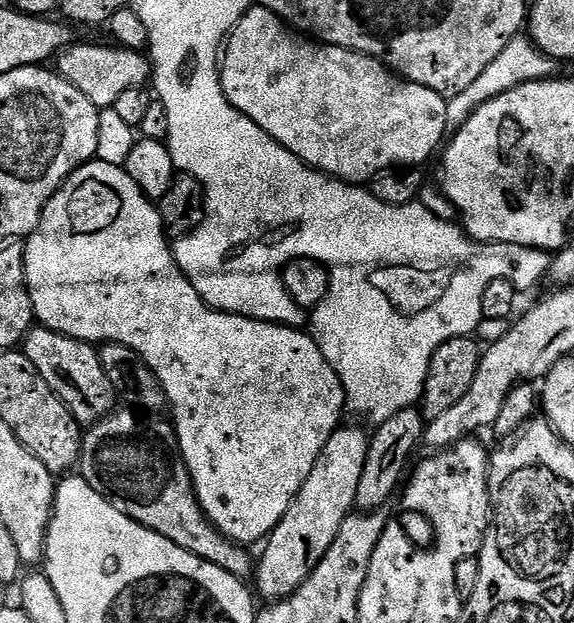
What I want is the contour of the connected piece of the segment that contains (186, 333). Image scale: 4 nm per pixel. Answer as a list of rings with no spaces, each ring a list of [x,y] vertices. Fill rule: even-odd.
[[[98,159],[80,165],[49,200],[39,219],[37,229],[27,238],[24,246],[25,282],[31,295],[34,318],[44,328],[61,333],[64,337],[74,337],[77,341],[90,343],[126,345],[134,349],[142,362],[153,368],[153,374],[157,376],[165,392],[168,408],[170,410],[173,408],[171,425],[175,430],[177,446],[193,480],[193,490],[199,507],[205,513],[205,518],[228,541],[236,541],[239,545],[253,547],[257,540],[260,542],[268,538],[275,526],[283,519],[295,495],[299,495],[303,483],[307,483],[307,475],[311,475],[311,467],[315,467],[315,459],[319,459],[319,451],[327,447],[327,439],[331,439],[333,432],[342,424],[341,412],[344,414],[347,409],[343,383],[339,383],[339,375],[335,375],[331,363],[323,359],[323,351],[319,351],[312,336],[301,329],[276,325],[270,321],[257,321],[254,317],[240,317],[234,313],[220,313],[218,309],[209,306],[209,303],[199,295],[199,291],[191,287],[191,283],[179,267],[171,238],[165,232],[160,208],[150,201],[144,191],[137,186],[135,179],[131,179],[131,175],[127,175],[127,171],[119,165]]]

